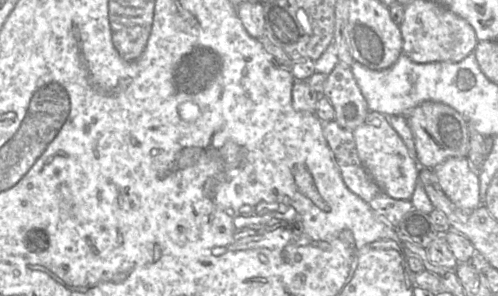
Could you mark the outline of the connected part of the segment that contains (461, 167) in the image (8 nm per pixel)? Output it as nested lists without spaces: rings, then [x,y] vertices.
[[[449,158],[432,170],[445,195],[458,208],[472,211],[480,205],[478,172],[468,158]]]

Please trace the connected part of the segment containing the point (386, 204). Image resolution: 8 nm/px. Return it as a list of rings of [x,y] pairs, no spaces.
[[[332,120],[322,123],[322,131],[347,188],[362,199],[378,217],[391,227],[397,227],[403,216],[413,208],[410,200],[394,199],[374,182],[358,157],[354,134],[351,130],[341,127]]]

